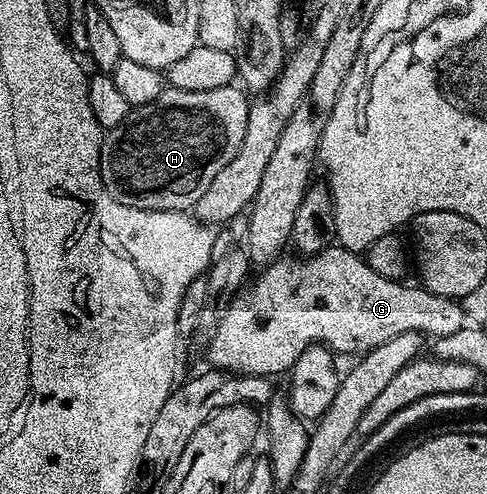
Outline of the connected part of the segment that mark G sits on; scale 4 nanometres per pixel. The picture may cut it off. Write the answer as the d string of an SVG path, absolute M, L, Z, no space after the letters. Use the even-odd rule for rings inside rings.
M331 246L314 256L294 259L298 260L273 260L234 296L227 311L219 318L210 344L204 349L211 369L239 376L275 378L281 372L282 375L289 373L296 358L304 354L309 344L324 344L335 354L365 354L388 342L388 338L396 338L396 334L421 332L423 337L437 338L467 327L468 313L459 301L432 294L421 286L413 288L407 282L384 278L376 274L376 270L372 270L359 253L349 252L347 248Z

